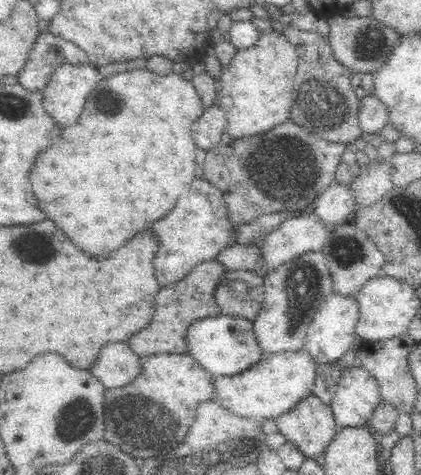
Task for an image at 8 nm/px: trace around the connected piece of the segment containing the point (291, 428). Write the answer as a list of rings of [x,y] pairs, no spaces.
[[[313,394],[276,419],[286,441],[299,447],[306,458],[321,459],[339,429],[333,407]]]

